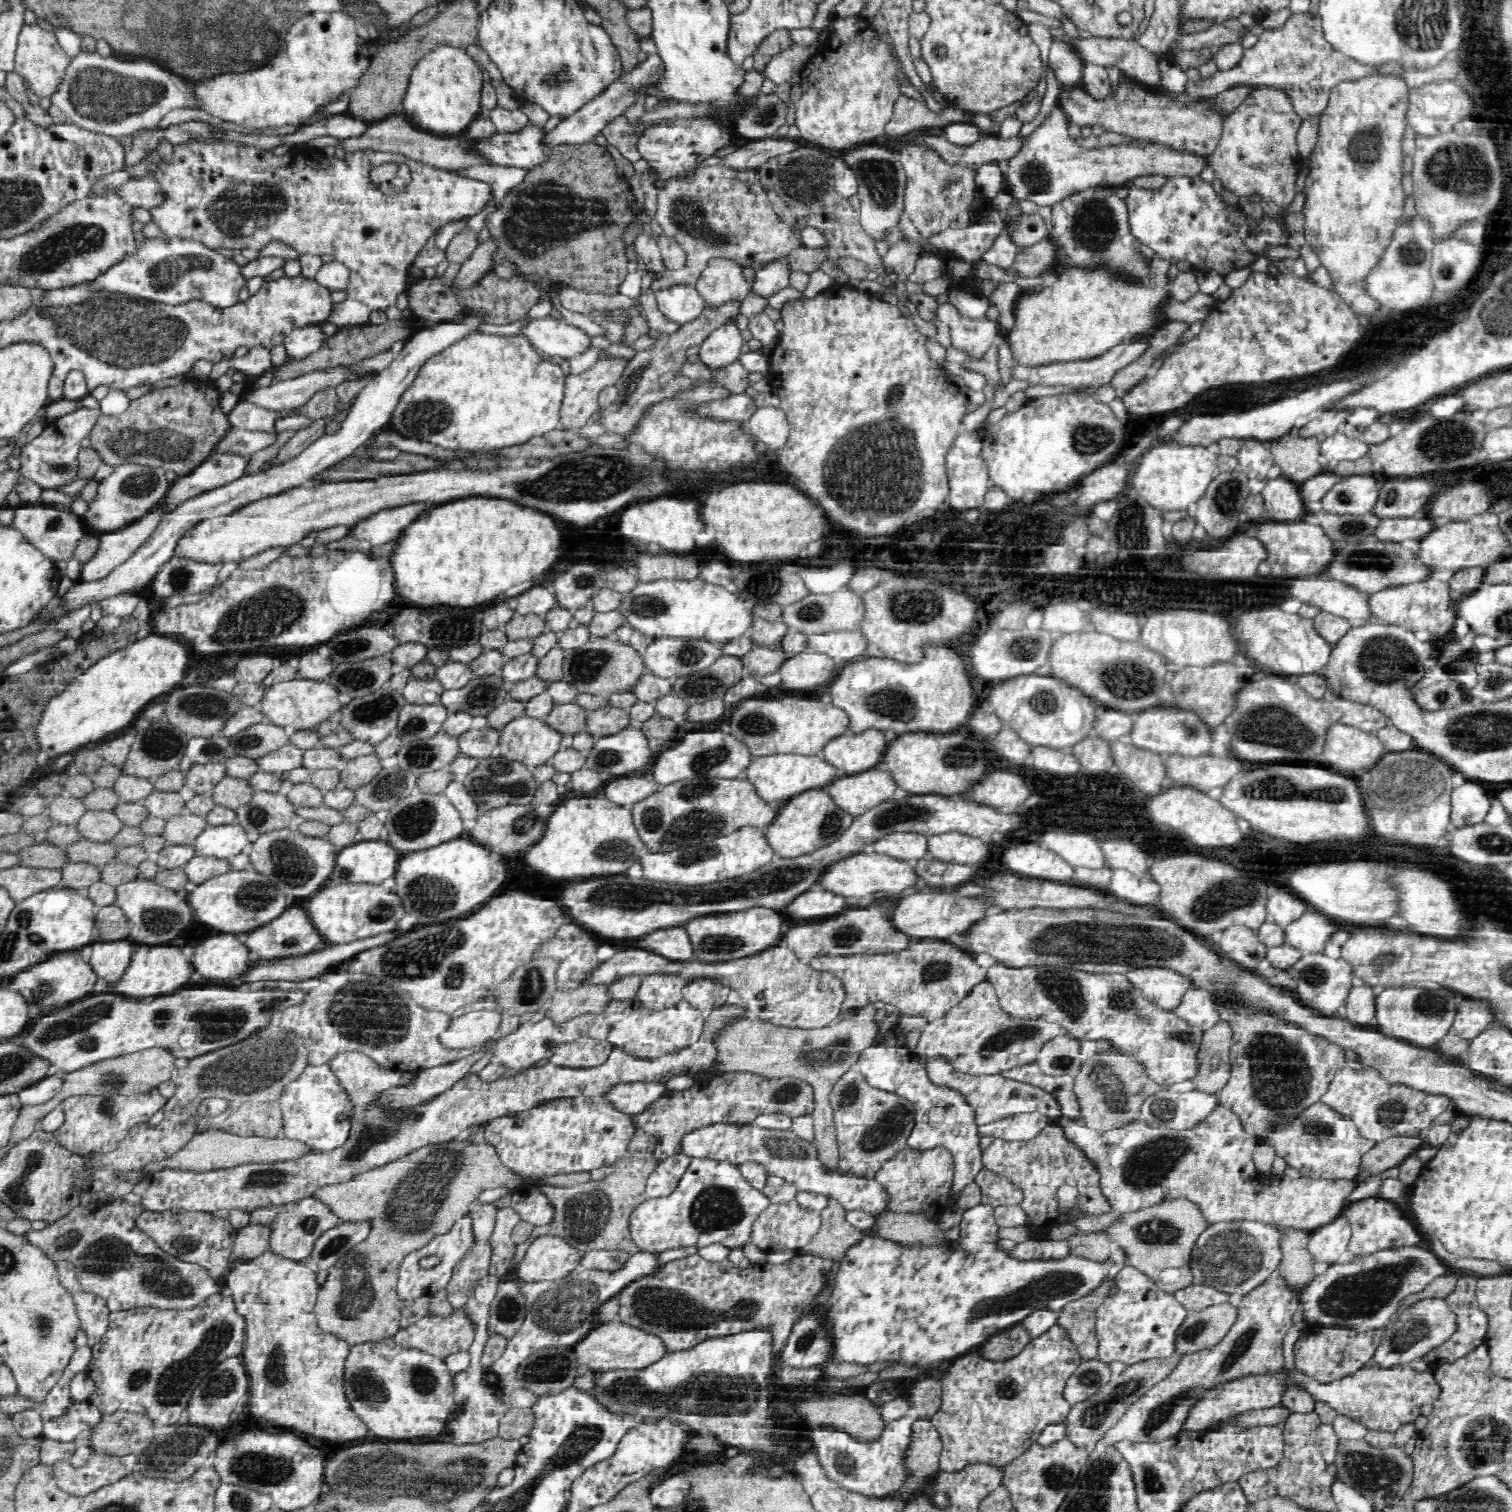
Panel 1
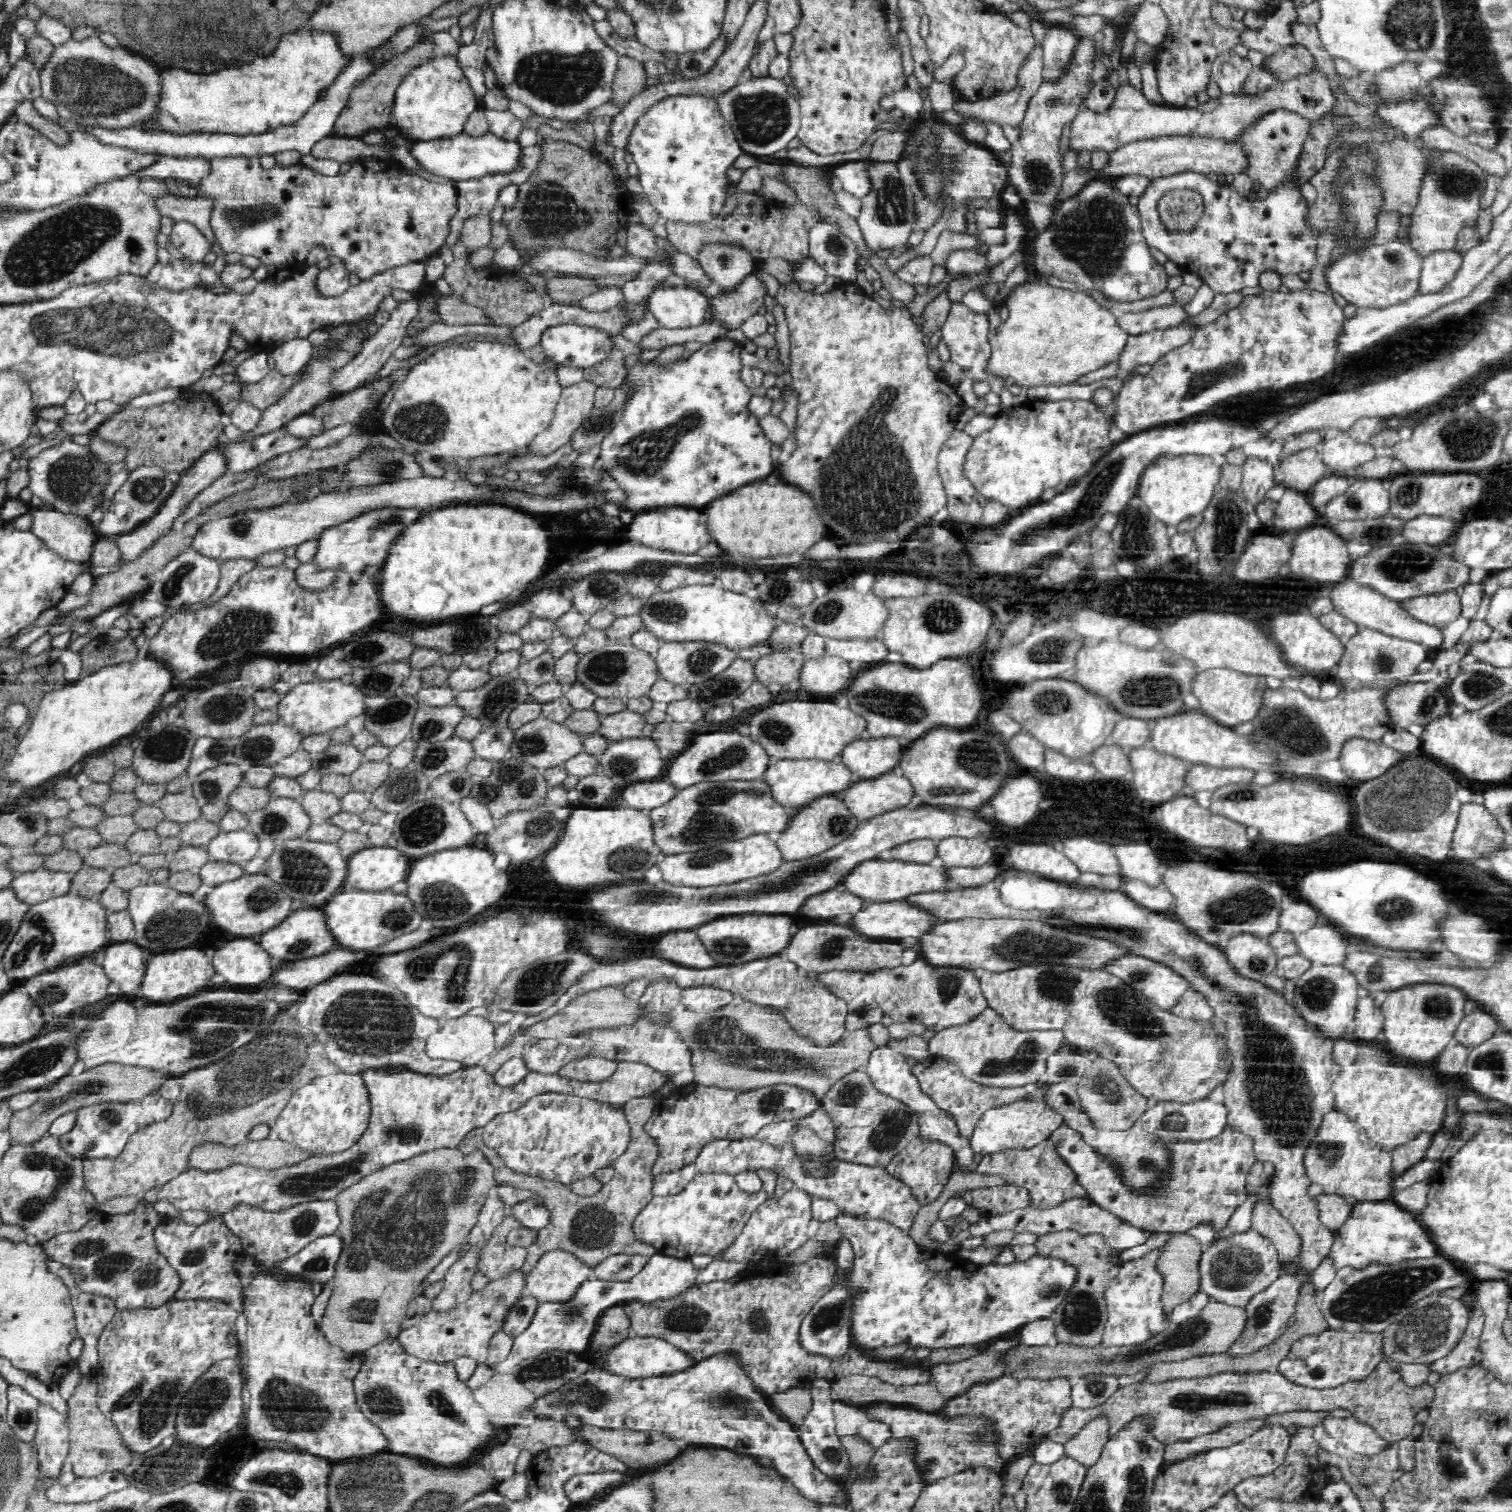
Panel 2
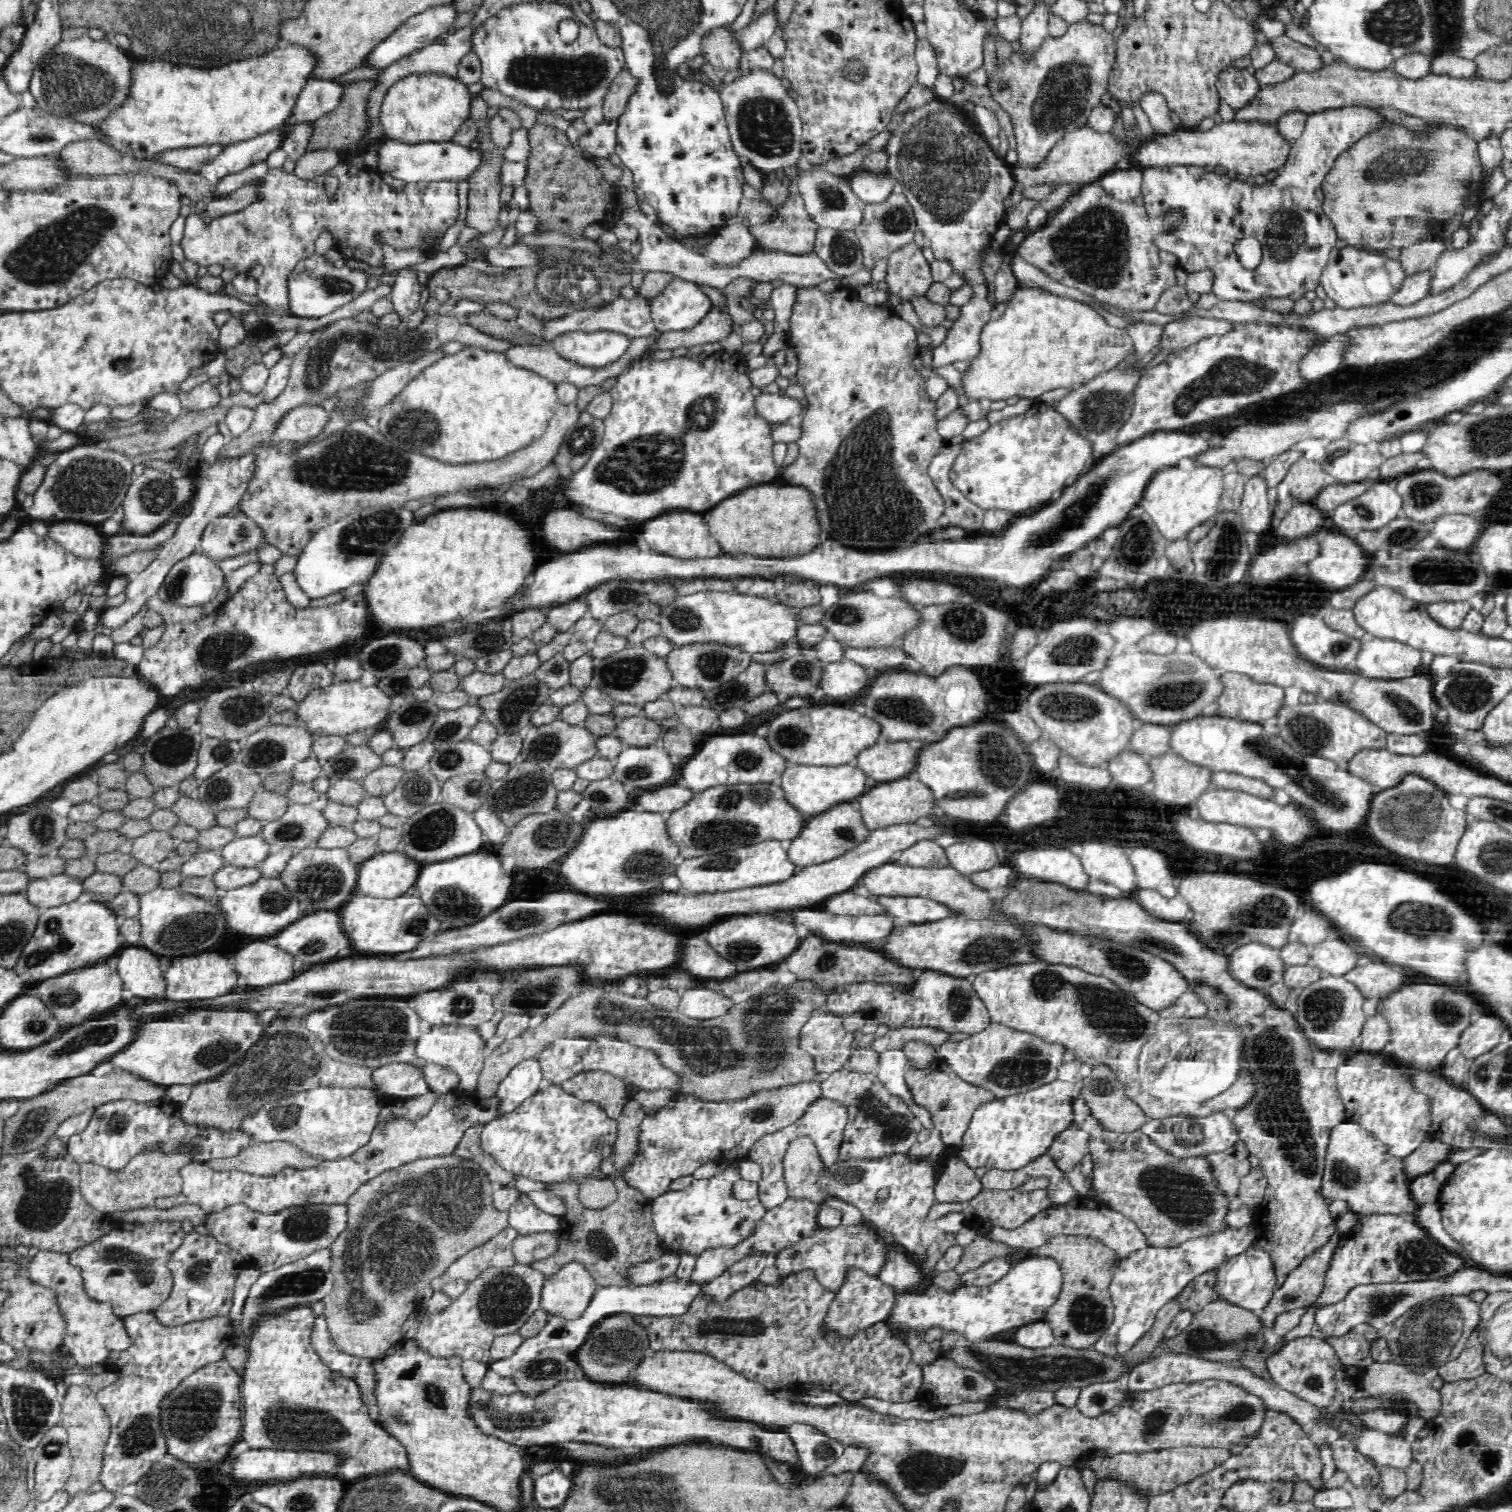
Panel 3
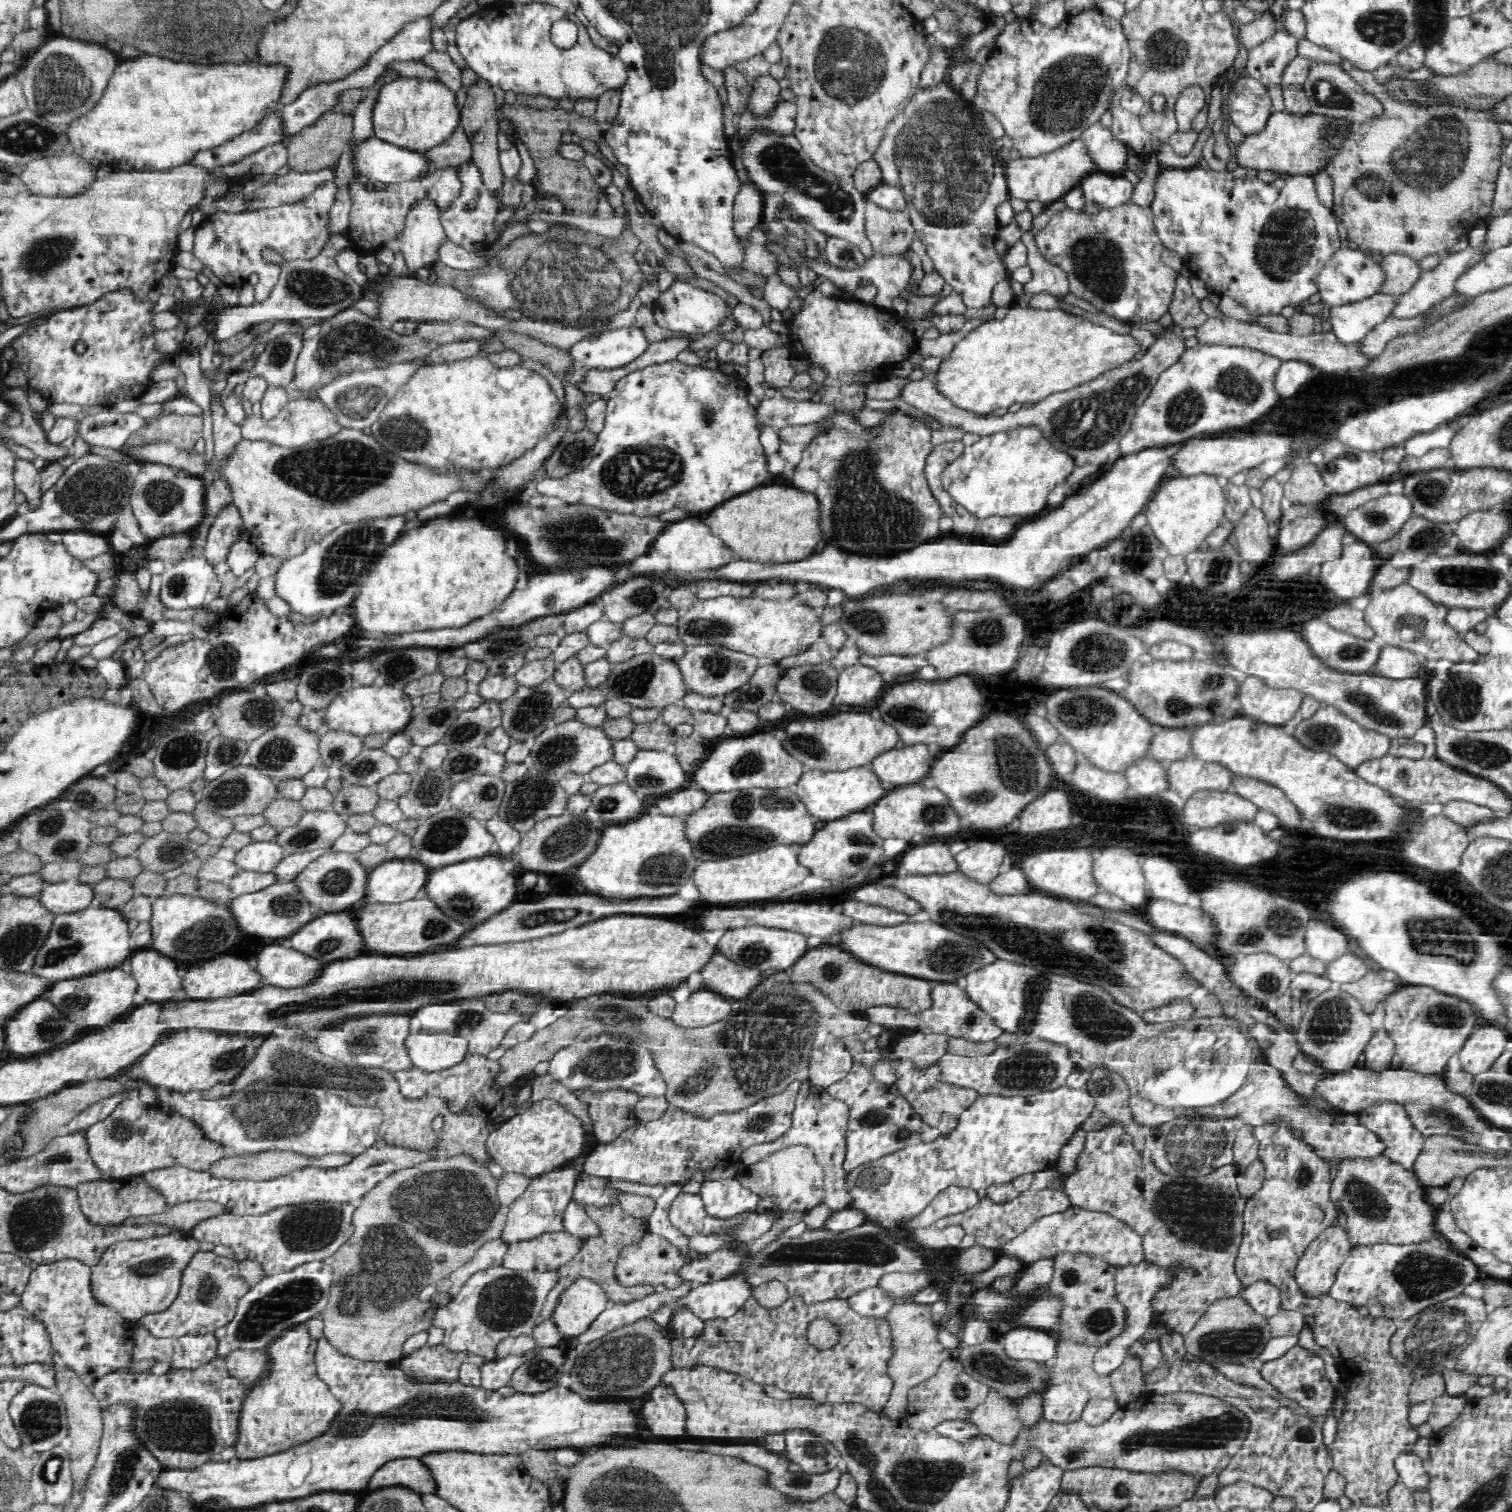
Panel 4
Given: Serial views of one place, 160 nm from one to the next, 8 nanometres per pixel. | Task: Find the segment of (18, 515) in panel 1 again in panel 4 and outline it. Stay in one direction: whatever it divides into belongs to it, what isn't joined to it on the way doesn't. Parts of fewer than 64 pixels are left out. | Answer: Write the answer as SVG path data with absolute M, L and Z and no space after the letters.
M80 529L63 531L61 543L70 554L83 561L94 558L110 546L107 535Z

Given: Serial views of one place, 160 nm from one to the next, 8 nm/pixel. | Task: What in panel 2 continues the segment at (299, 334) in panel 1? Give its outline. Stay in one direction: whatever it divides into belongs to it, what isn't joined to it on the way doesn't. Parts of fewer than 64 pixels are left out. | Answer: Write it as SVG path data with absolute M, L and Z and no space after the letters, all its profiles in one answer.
M291 338L269 352L276 362L275 369L292 374L304 368L312 359L315 345L308 338Z

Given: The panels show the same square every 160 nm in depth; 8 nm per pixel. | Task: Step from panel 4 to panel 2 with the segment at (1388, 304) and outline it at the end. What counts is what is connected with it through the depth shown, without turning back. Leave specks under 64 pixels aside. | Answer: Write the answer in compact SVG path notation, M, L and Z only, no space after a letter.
M1436 250L1423 258L1418 294L1442 290L1454 280L1465 255L1460 250Z

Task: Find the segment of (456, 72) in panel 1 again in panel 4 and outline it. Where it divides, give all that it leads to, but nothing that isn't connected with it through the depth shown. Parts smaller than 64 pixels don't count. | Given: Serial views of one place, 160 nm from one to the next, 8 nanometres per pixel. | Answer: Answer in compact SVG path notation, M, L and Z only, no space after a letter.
M396 77L381 88L373 120L376 138L408 150L427 152L448 140L461 125L458 96L438 80Z

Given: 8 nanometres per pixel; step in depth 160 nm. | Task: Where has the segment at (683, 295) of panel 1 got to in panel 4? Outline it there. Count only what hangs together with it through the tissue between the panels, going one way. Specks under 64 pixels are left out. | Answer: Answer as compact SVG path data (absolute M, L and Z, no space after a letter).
M676 278L667 290L660 292L658 300L651 308L656 325L663 326L672 332L690 332L690 334L706 334L714 330L732 312L728 303L718 295Z

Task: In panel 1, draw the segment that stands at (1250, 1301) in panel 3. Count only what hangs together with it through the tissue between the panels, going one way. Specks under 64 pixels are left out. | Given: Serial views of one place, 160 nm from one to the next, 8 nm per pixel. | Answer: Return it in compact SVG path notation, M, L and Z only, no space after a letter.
M1240 1219L1234 1222L1210 1223L1194 1241L1189 1265L1195 1282L1232 1293L1239 1300L1265 1282L1282 1262L1282 1240L1286 1228L1277 1223Z

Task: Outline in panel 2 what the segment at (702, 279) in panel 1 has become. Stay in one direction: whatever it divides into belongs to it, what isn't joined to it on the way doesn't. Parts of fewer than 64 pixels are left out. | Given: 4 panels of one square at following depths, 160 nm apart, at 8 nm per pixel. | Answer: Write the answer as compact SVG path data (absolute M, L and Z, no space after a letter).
M711 245L701 254L701 269L709 278L714 293L732 294L741 280L756 271L757 263L742 249L728 245Z

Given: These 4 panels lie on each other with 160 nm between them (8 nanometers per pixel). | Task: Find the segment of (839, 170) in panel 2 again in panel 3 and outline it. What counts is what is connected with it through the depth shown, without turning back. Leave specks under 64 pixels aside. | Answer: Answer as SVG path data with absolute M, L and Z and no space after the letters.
M860 170L846 176L846 180L852 192L865 204L882 202L897 189L894 179L886 172L873 174Z

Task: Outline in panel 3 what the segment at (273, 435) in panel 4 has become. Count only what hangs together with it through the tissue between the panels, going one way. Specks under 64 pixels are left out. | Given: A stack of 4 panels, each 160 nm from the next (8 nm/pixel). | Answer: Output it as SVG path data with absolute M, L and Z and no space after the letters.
M300 406L291 410L278 424L278 430L276 430L277 440L292 442L309 439L321 431L328 415L326 409L321 406Z

